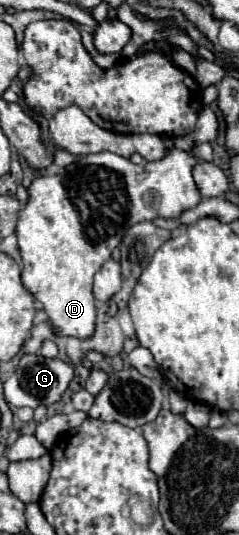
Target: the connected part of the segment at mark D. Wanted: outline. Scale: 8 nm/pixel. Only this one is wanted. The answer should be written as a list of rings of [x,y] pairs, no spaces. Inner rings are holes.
[[[171,150],[157,162],[133,164],[129,158],[113,152],[81,156],[77,164],[65,168],[63,174],[39,176],[29,188],[29,202],[19,212],[17,240],[23,260],[21,282],[43,304],[57,336],[89,338],[95,332],[95,298],[91,292],[95,272],[111,258],[111,250],[121,242],[125,230],[137,222],[161,218],[179,218],[185,210],[201,202],[201,194],[191,176],[197,160],[189,152]]]

